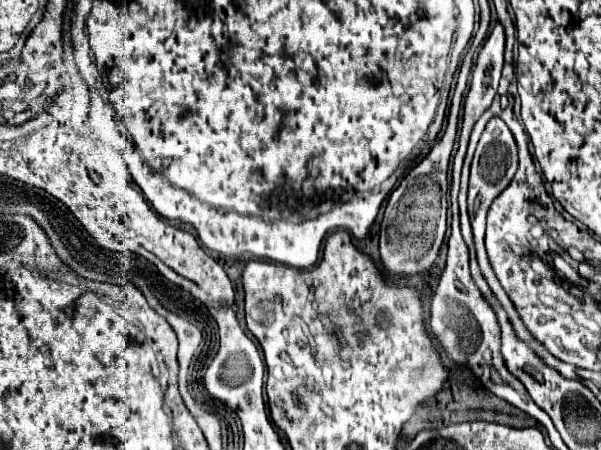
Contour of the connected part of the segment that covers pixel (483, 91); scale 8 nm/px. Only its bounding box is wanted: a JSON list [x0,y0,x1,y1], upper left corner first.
[453,23,505,175]

